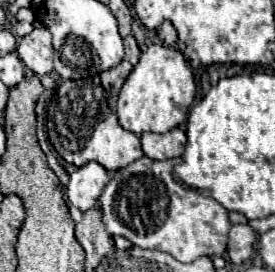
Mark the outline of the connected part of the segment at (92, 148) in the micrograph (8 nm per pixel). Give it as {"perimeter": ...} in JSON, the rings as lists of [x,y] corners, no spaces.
{"perimeter":[[[133,35],[125,37],[125,57],[121,65],[109,69],[109,73],[99,73],[95,79],[85,81],[65,81],[57,89],[57,97],[47,107],[47,135],[55,151],[71,165],[83,167],[89,161],[101,163],[107,171],[115,173],[125,169],[135,159],[143,157],[143,149],[139,143],[139,137],[131,131],[125,131],[117,123],[115,105],[119,89],[125,81],[125,77],[131,73],[131,69],[139,61],[139,47]]]}

